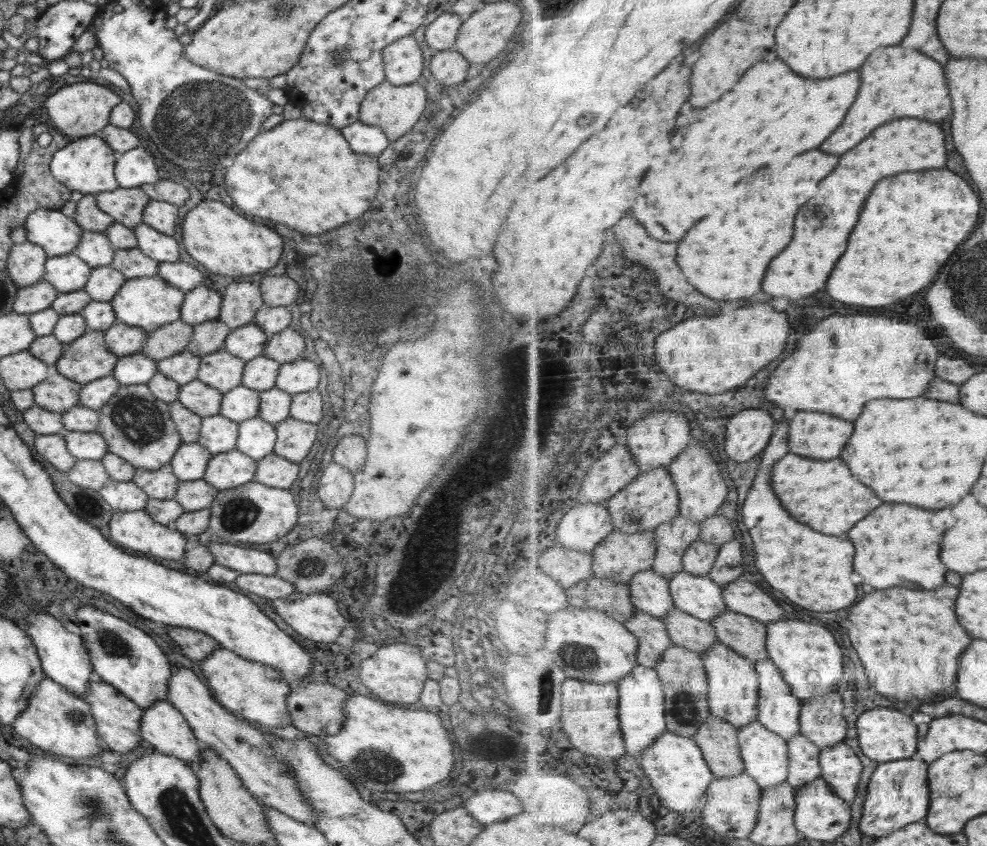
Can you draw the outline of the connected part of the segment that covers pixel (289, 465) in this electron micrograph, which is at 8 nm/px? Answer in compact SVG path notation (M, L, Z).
M273 452L257 460L254 481L272 488L288 490L298 478L298 466Z

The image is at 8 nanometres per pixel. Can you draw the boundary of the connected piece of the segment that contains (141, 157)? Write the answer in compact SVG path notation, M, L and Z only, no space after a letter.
M132 148L130 152L118 154L118 160L115 160L115 172L118 184L122 188L149 187L159 181L158 169L156 162L150 152L142 150L142 148Z

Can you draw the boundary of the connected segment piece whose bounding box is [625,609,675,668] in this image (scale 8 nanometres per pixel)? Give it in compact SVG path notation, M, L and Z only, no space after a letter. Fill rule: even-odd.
M638 609L625 625L641 640L640 665L656 668L675 644L666 621L642 609Z

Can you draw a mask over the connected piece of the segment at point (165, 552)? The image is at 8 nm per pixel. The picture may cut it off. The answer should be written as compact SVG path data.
M144 510L114 511L110 520L110 536L117 542L120 548L128 548L134 552L150 554L154 560L166 558L168 560L180 560L185 555L192 541L188 541L184 534L174 530L170 526L154 522L154 519Z

